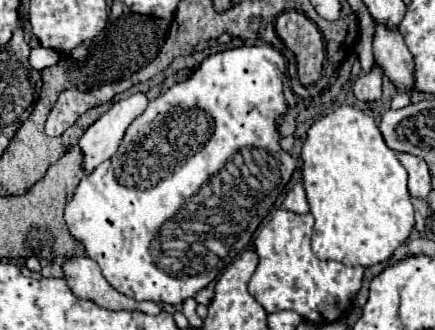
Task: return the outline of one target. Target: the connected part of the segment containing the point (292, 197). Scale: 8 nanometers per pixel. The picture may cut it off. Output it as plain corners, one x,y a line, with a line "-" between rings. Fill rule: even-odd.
295,184
295,186
287,192
287,196
285,196
285,200
283,200
283,208
291,210
291,212
297,212
297,214
309,212
309,204
307,204
307,198
305,198
305,188
303,188
303,184

